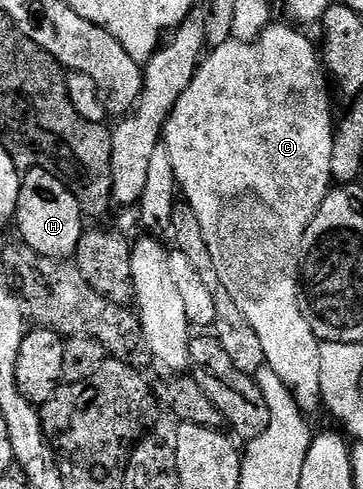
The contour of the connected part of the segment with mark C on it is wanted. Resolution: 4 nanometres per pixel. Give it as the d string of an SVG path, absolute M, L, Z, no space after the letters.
M279 22L271 23L270 27L264 30L264 34L260 34L258 40L253 40L252 43L240 42L231 38L226 44L215 47L213 51L209 53L203 59L202 63L198 65L196 74L192 78L192 82L188 86L188 90L184 90L184 94L180 94L180 102L176 102L176 106L172 110L172 114L168 118L166 123L166 130L164 133L164 142L168 146L168 152L172 154L172 170L174 171L174 179L177 187L184 195L185 203L192 206L192 210L196 210L196 219L200 221L200 230L204 230L204 242L208 242L208 254L212 254L212 262L216 265L216 274L220 274L220 282L224 282L224 290L228 290L228 294L232 294L232 302L236 302L236 306L240 306L240 310L244 314L244 318L248 318L248 322L252 326L252 330L256 330L256 334L260 337L260 342L264 345L264 358L266 359L265 367L270 368L276 374L280 374L282 381L288 386L290 391L299 404L302 405L303 409L307 413L313 414L314 411L321 409L322 396L320 388L320 348L321 343L318 339L317 334L312 330L312 326L308 326L308 318L302 316L300 310L300 298L298 293L300 291L300 269L302 267L302 243L304 242L304 234L308 230L308 226L312 222L312 218L316 218L316 210L320 210L320 206L324 202L324 198L332 191L332 181L330 175L332 174L332 146L334 145L334 134L336 131L336 118L334 120L334 112L330 109L330 88L326 85L328 81L328 72L324 67L324 61L320 55L319 49L305 36L302 31L297 27L289 28L286 24L278 24Z

